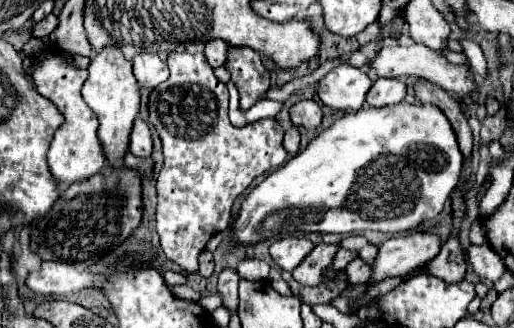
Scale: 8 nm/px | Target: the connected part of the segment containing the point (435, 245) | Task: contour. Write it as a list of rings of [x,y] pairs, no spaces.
[[[412,233],[402,237],[404,239],[388,239],[380,245],[370,281],[412,273],[440,253],[442,243],[434,233]]]

